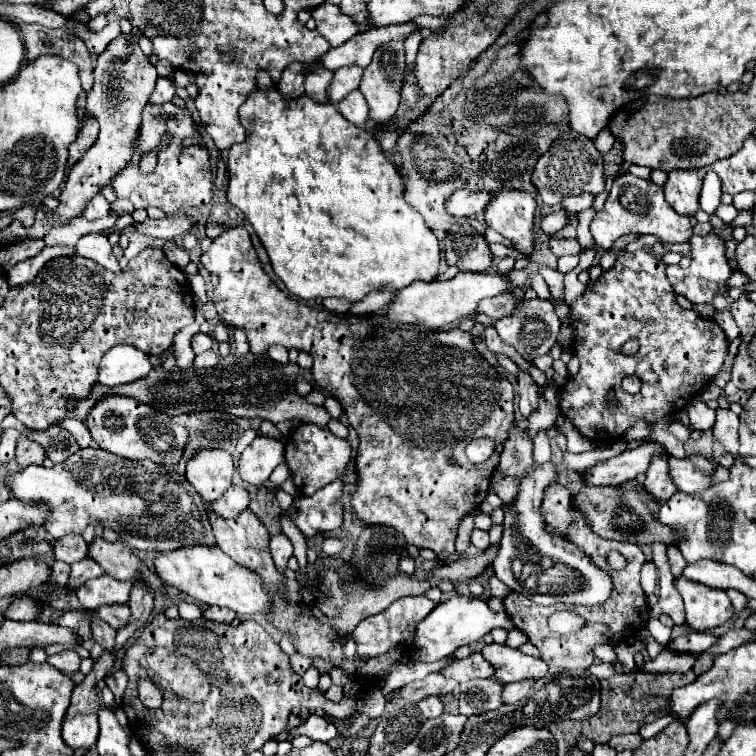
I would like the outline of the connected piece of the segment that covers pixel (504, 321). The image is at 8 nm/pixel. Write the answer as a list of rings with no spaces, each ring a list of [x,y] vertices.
[[[524,299],[516,311],[508,317],[494,320],[487,315],[476,315],[476,321],[482,324],[491,324],[494,329],[498,331],[498,335],[502,337],[504,343],[512,345],[526,361],[534,361],[538,355],[544,355],[550,351],[550,347],[554,345],[556,341],[556,335],[558,335],[558,329],[560,329],[560,319],[554,311],[554,305],[552,301],[548,299]]]

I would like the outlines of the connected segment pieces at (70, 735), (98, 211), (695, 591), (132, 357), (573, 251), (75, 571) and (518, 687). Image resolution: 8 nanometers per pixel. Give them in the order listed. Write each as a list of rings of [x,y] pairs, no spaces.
[[[78,683],[72,693],[72,703],[62,723],[62,739],[72,749],[94,747],[98,739],[100,697],[96,683]]]
[[[94,195],[94,197],[88,201],[88,207],[84,209],[84,217],[86,217],[88,221],[100,219],[100,217],[106,217],[106,215],[108,215],[108,209],[110,209],[110,203],[108,203],[102,195]]]
[[[684,577],[674,579],[686,607],[686,625],[694,631],[710,631],[724,625],[732,615],[734,607],[722,589],[710,589],[702,583],[688,581]]]
[[[116,345],[104,353],[98,363],[98,383],[122,385],[142,379],[152,369],[150,359],[144,351],[132,345]]]
[[[550,237],[548,247],[550,247],[550,251],[552,251],[556,257],[562,257],[562,255],[578,255],[578,253],[580,253],[580,245],[578,245],[576,239]]]
[[[82,559],[72,565],[66,589],[68,589],[68,593],[72,593],[72,591],[76,591],[76,587],[82,587],[82,583],[86,583],[88,579],[100,577],[100,575],[104,575],[104,569],[100,565],[96,565],[94,559]]]
[[[526,679],[526,681],[512,683],[512,685],[504,685],[504,701],[506,703],[518,703],[518,701],[522,701],[528,695],[528,691],[532,689],[534,683],[536,683],[536,679]]]

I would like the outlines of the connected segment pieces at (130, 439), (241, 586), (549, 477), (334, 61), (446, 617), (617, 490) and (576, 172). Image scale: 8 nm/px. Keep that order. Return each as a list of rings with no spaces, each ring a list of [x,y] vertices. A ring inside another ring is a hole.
[[[110,397],[100,401],[90,411],[86,425],[100,449],[132,461],[152,459],[156,465],[176,465],[188,443],[188,431],[172,417],[128,397]]]
[[[206,545],[182,547],[180,551],[170,551],[168,555],[156,551],[154,569],[156,569],[156,575],[166,585],[172,585],[178,591],[190,595],[196,603],[228,607],[238,615],[266,613],[270,609],[270,597],[262,589],[262,579],[256,573],[232,561],[218,547],[206,547]]]
[[[516,427],[510,433],[510,439],[506,441],[500,463],[496,471],[504,471],[506,475],[522,477],[520,483],[520,495],[512,505],[504,505],[504,535],[500,541],[500,553],[492,563],[494,575],[506,583],[514,593],[526,595],[530,601],[540,605],[600,605],[608,601],[608,595],[612,593],[612,577],[604,573],[604,569],[596,567],[576,543],[568,543],[568,539],[552,537],[544,533],[544,519],[540,515],[540,503],[542,503],[542,491],[546,485],[556,481],[556,469],[548,461],[546,465],[532,469],[532,441],[526,437],[526,431]],[[520,543],[526,543],[528,555],[516,557],[516,551]]]
[[[404,23],[396,27],[374,27],[368,31],[360,31],[352,39],[348,39],[344,45],[330,49],[326,55],[322,55],[320,65],[328,71],[338,71],[344,65],[368,67],[376,47],[388,41],[406,39],[414,29],[418,29],[414,23]]]
[[[452,595],[440,601],[434,611],[416,625],[416,635],[410,647],[410,657],[416,661],[440,661],[444,657],[452,657],[454,651],[462,645],[470,645],[480,641],[492,629],[514,629],[514,623],[506,611],[492,611],[484,599],[480,597],[464,597]]]
[[[628,481],[622,485],[608,485],[608,487],[584,485],[580,493],[572,495],[572,507],[584,513],[584,519],[588,519],[592,531],[602,539],[626,541],[634,545],[644,545],[644,543],[650,545],[654,541],[662,541],[666,545],[676,543],[676,535],[672,535],[672,529],[658,521],[660,505],[654,503],[654,499],[636,481]]]
[[[564,131],[552,143],[552,147],[538,159],[532,171],[532,183],[546,205],[558,205],[564,197],[580,193],[598,195],[604,191],[602,155],[590,139],[584,139],[584,135],[578,135],[574,131]]]

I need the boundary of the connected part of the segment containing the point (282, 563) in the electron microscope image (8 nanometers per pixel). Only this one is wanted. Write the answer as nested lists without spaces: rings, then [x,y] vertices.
[[[282,533],[272,535],[270,539],[270,552],[276,567],[278,567],[278,571],[282,573],[284,567],[286,567],[286,561],[292,555],[292,541],[286,535],[282,535]]]

